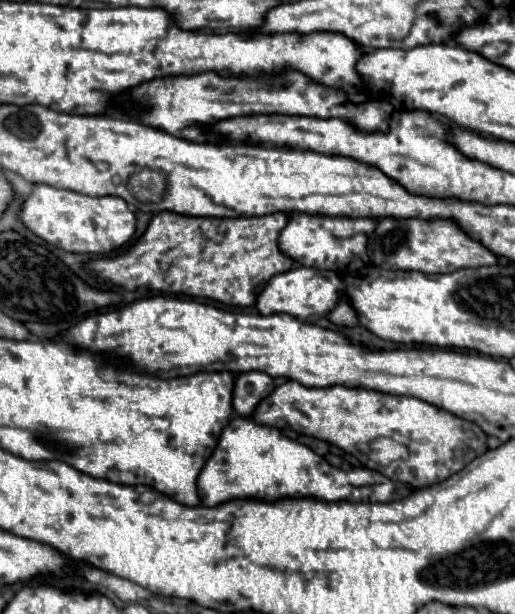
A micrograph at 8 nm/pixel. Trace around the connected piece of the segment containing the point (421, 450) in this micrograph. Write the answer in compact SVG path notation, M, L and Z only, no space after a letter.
M286 381L258 405L254 421L278 429L288 425L298 433L328 441L356 457L366 451L368 441L380 435L390 437L398 443L404 443L410 451L408 459L400 459L398 467L390 467L390 479L410 483L414 489L448 479L456 471L462 471L472 459L488 451L488 435L476 427L476 423L468 423L466 419L460 419L440 407L432 407L416 397L396 397L342 385L310 389L296 381Z

